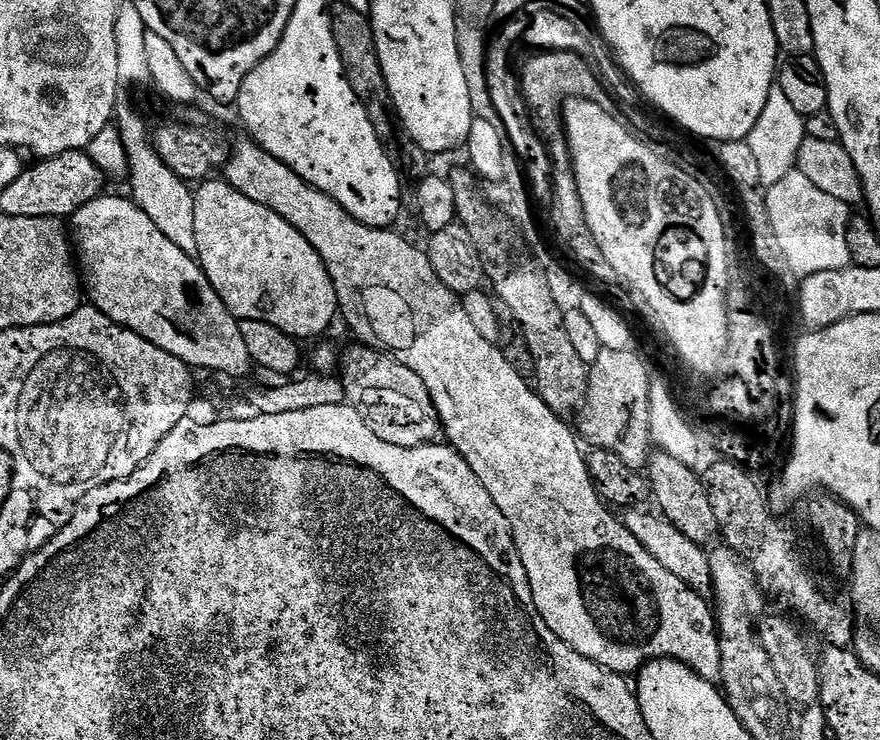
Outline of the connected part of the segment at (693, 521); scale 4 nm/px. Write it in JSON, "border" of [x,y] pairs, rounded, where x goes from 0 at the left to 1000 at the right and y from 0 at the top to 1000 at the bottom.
{"border":[[[745,608],[736,618],[734,647],[740,674],[742,677],[745,674],[747,684],[744,682],[744,685],[748,688],[749,696],[764,707],[770,716],[775,716],[775,722],[780,722],[780,727],[784,727],[784,732],[800,738],[803,736],[803,730],[808,727],[809,719],[811,724],[814,701],[811,700],[811,684],[807,684],[807,673],[803,662],[800,659],[799,647],[791,636],[792,634],[788,628],[770,624],[770,619],[761,619],[761,614]]]}

